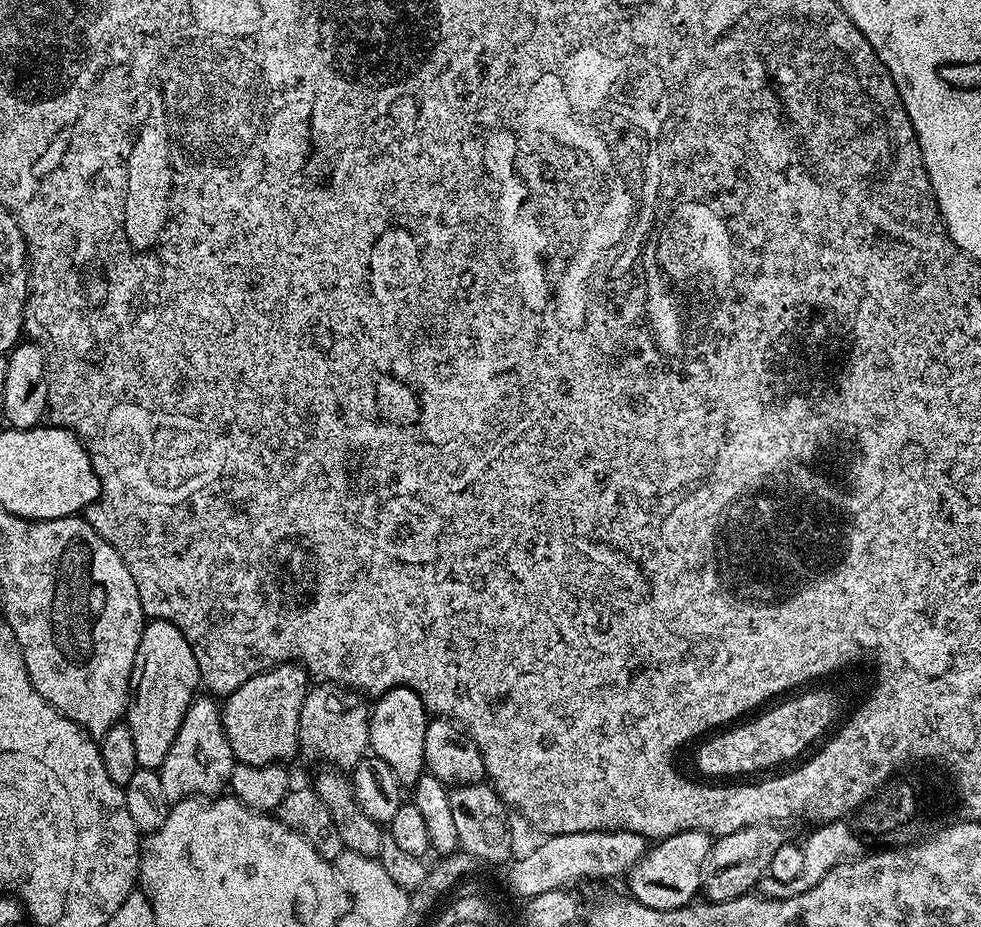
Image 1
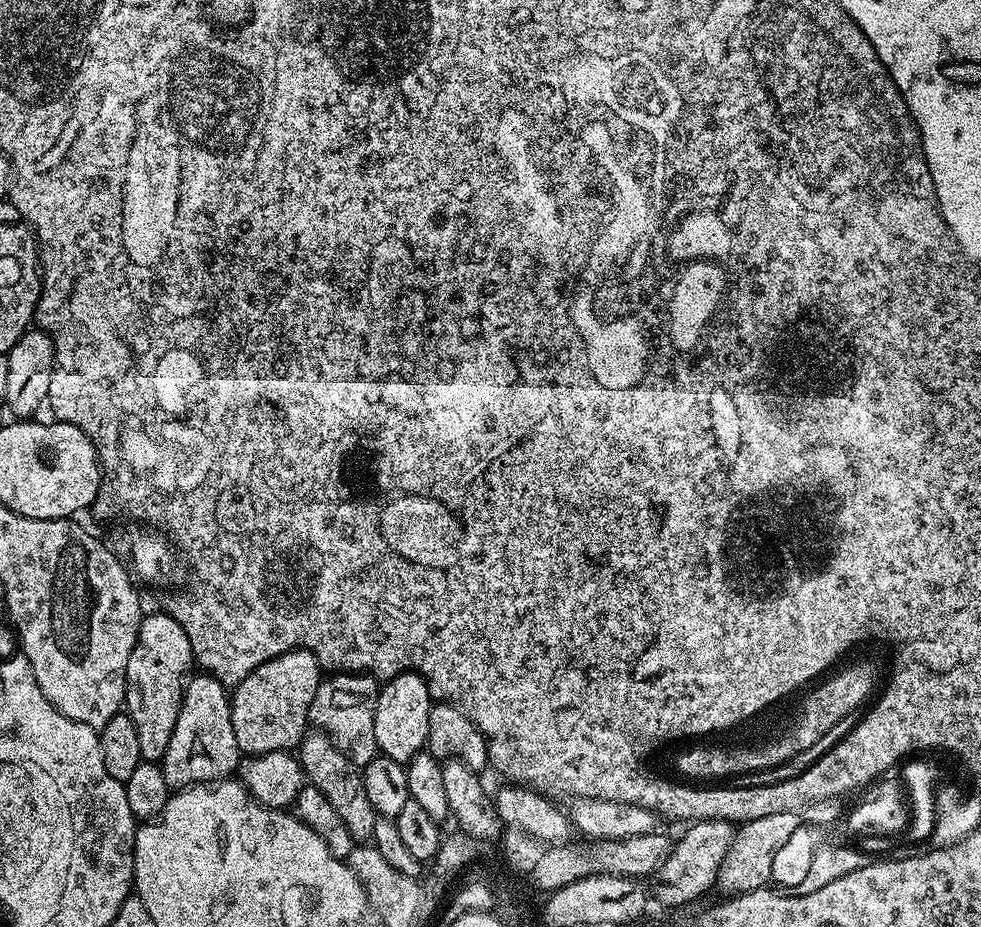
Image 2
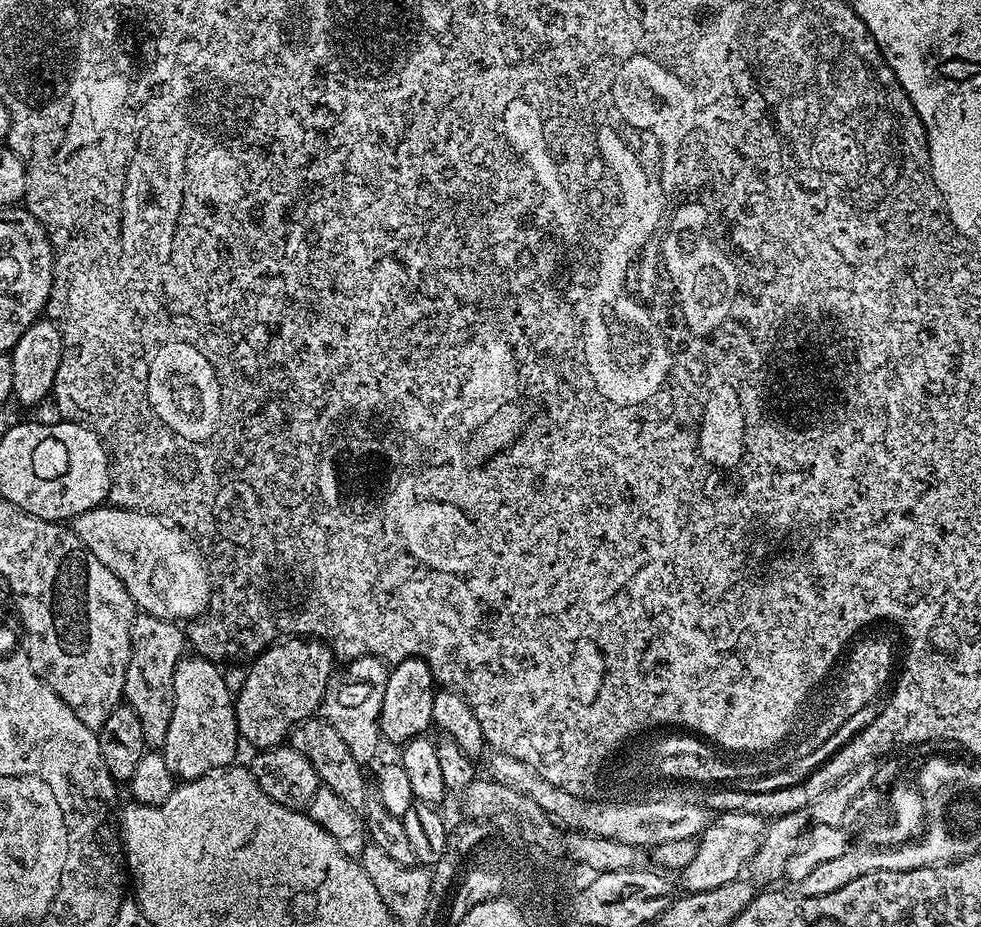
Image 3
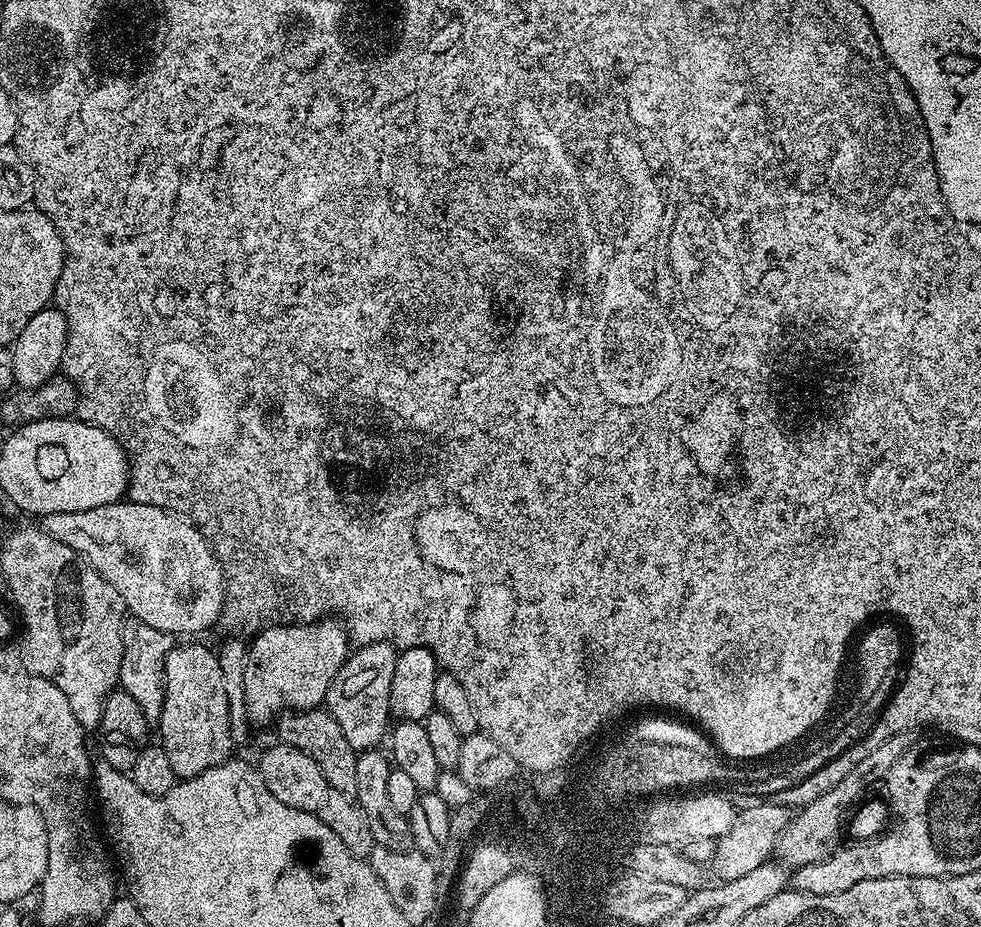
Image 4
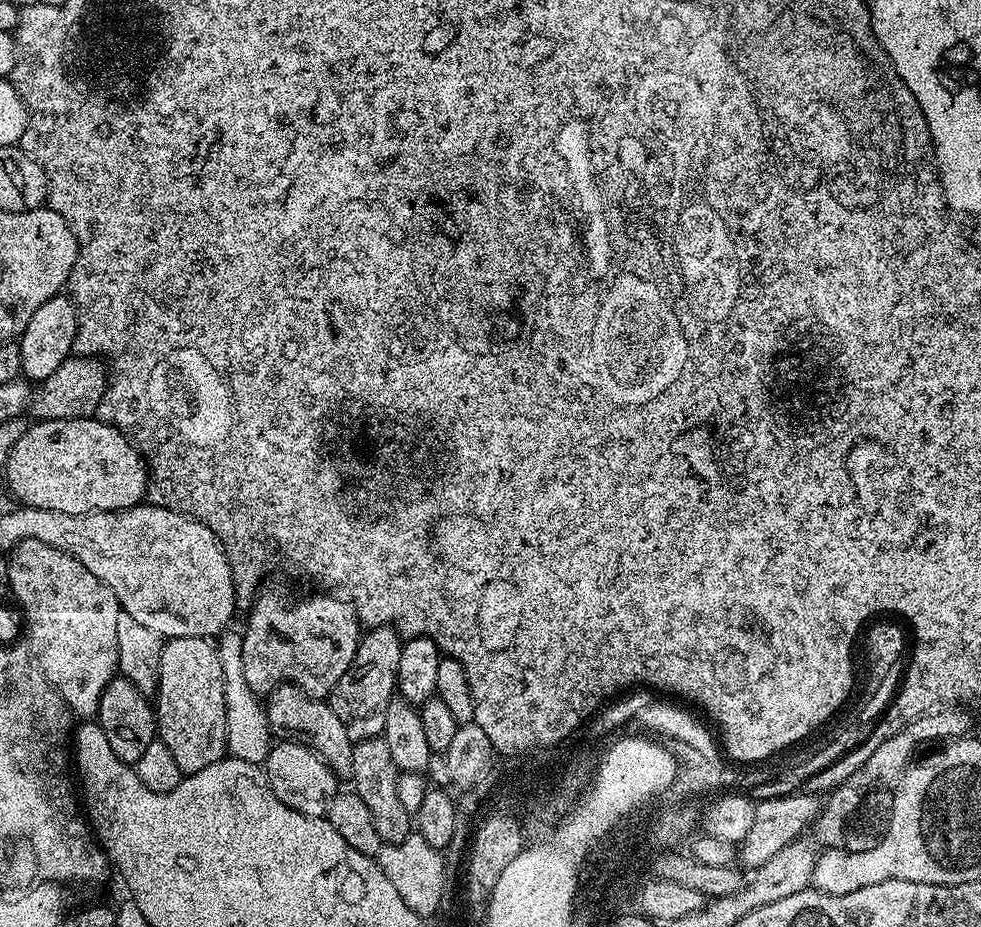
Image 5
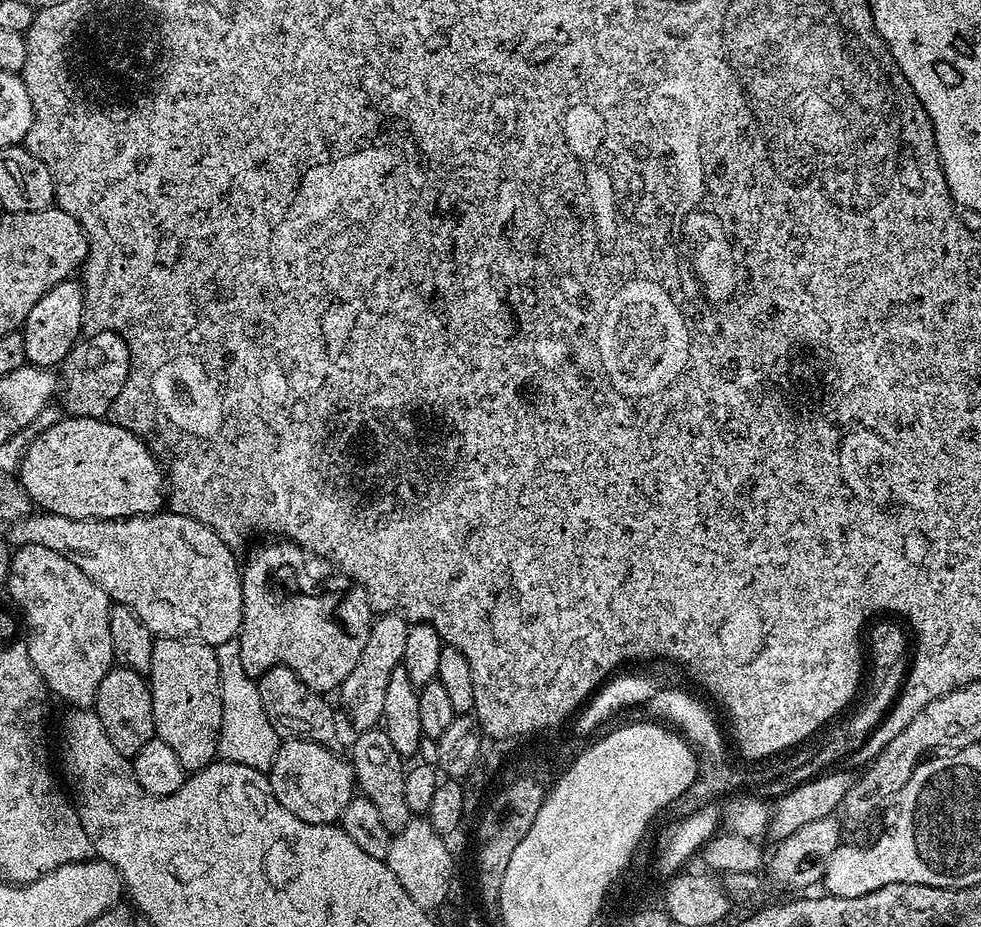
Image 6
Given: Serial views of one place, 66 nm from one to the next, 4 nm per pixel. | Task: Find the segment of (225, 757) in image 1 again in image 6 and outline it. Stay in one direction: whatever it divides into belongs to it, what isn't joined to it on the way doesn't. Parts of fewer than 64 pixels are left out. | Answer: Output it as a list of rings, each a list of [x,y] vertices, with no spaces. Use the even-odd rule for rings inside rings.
[[[179,636],[159,637],[146,679],[152,689],[155,739],[174,750],[185,773],[196,772],[217,759],[223,702],[215,647]]]

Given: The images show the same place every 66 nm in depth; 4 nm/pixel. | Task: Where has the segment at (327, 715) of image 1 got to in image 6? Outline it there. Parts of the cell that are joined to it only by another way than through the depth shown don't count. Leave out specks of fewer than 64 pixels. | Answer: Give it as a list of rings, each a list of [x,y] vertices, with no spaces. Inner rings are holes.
[[[394,611],[394,612],[386,612],[380,615],[377,615],[375,619],[373,619],[372,622],[372,629],[370,630],[370,634],[366,638],[366,646],[362,650],[362,658],[358,658],[358,666],[354,666],[354,670],[350,670],[350,674],[347,676],[346,679],[343,680],[342,683],[340,683],[339,689],[338,689],[338,697],[340,696],[340,704],[339,707],[342,709],[344,707],[344,712],[346,715],[348,715],[348,720],[350,723],[353,724],[353,729],[356,730],[363,730],[365,728],[375,728],[377,725],[383,721],[384,718],[384,707],[382,706],[382,702],[386,699],[386,682],[390,678],[390,674],[392,673],[395,668],[401,667],[404,655],[406,654],[406,634],[408,633],[408,629],[410,627],[409,621],[405,620],[403,615],[401,613]]]

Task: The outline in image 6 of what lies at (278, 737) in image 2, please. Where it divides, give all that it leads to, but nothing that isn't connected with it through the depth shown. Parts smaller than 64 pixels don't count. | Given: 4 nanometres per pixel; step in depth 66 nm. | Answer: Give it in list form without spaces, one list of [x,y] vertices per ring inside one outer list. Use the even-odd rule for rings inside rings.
[[[283,538],[277,539],[276,544],[260,544],[248,556],[248,561],[243,561],[242,564],[242,598],[244,605],[242,606],[242,622],[240,623],[240,630],[238,639],[241,644],[243,669],[246,674],[253,678],[263,676],[266,670],[277,668],[279,664],[286,664],[290,668],[299,669],[302,673],[302,679],[306,682],[306,686],[310,686],[315,692],[321,694],[335,693],[339,689],[340,683],[350,674],[350,670],[354,670],[354,666],[358,666],[358,658],[362,658],[362,650],[366,646],[366,638],[372,629],[372,622],[374,613],[372,611],[372,604],[368,601],[368,595],[362,585],[353,583],[352,588],[339,588],[336,584],[328,584],[323,588],[320,585],[320,567],[321,561],[316,558],[310,558],[309,553],[305,552],[298,544],[292,543],[291,540]]]

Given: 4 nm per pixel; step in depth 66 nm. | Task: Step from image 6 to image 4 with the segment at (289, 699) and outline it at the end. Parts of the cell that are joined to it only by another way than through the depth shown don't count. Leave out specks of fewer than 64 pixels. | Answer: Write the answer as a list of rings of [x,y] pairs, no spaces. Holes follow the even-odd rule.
[[[323,707],[289,710],[275,721],[275,739],[281,744],[289,744],[301,748],[314,762],[318,762],[318,770],[322,770],[329,789],[334,792],[355,793],[354,777],[358,775],[356,765],[357,753],[350,742],[346,742],[346,734],[342,734],[342,726],[334,722],[334,718]]]

